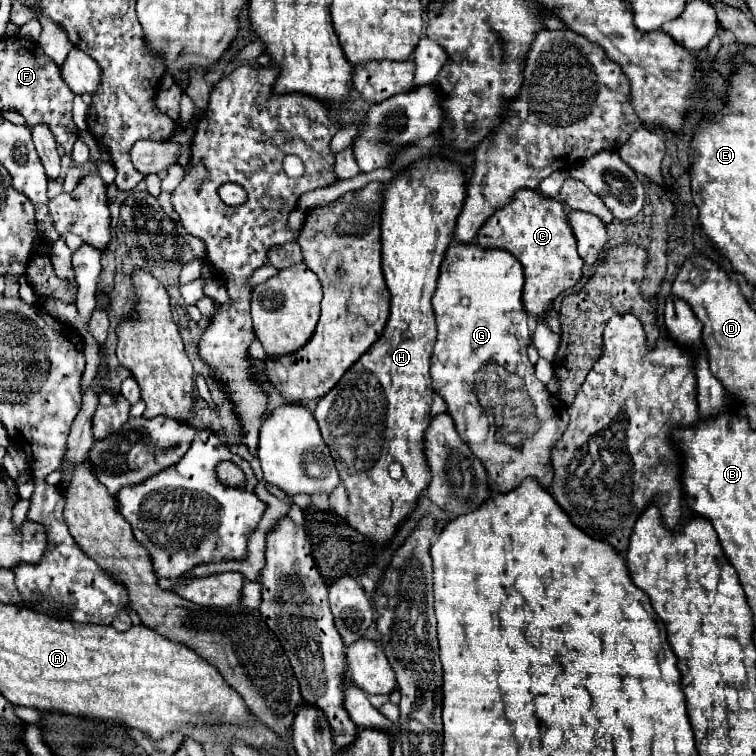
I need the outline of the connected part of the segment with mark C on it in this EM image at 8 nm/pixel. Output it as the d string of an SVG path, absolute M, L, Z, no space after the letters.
M519 190L513 202L499 208L477 234L477 244L483 248L503 248L511 252L525 270L523 304L533 316L541 316L553 300L581 278L583 258L577 252L577 240L567 220L565 204L555 198L545 198L537 190Z

